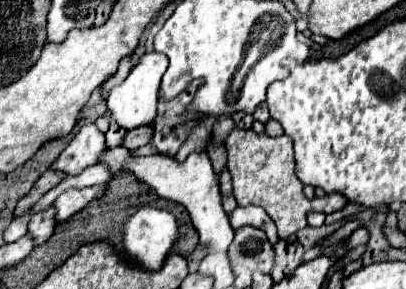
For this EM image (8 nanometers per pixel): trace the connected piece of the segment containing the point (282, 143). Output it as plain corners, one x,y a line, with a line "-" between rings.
234,129
226,139
226,153
228,153
228,171
232,175
232,187
234,187
234,199
240,207
258,205
266,209
270,219
278,227
280,239
288,239
290,235
304,229
306,215
312,211
322,213
334,213
346,207
346,197
340,197
336,193
326,195
322,199
314,197
312,201
304,197
302,183
294,173
294,151
292,151
292,139
288,135
282,137
270,137
266,133
258,135
252,129

